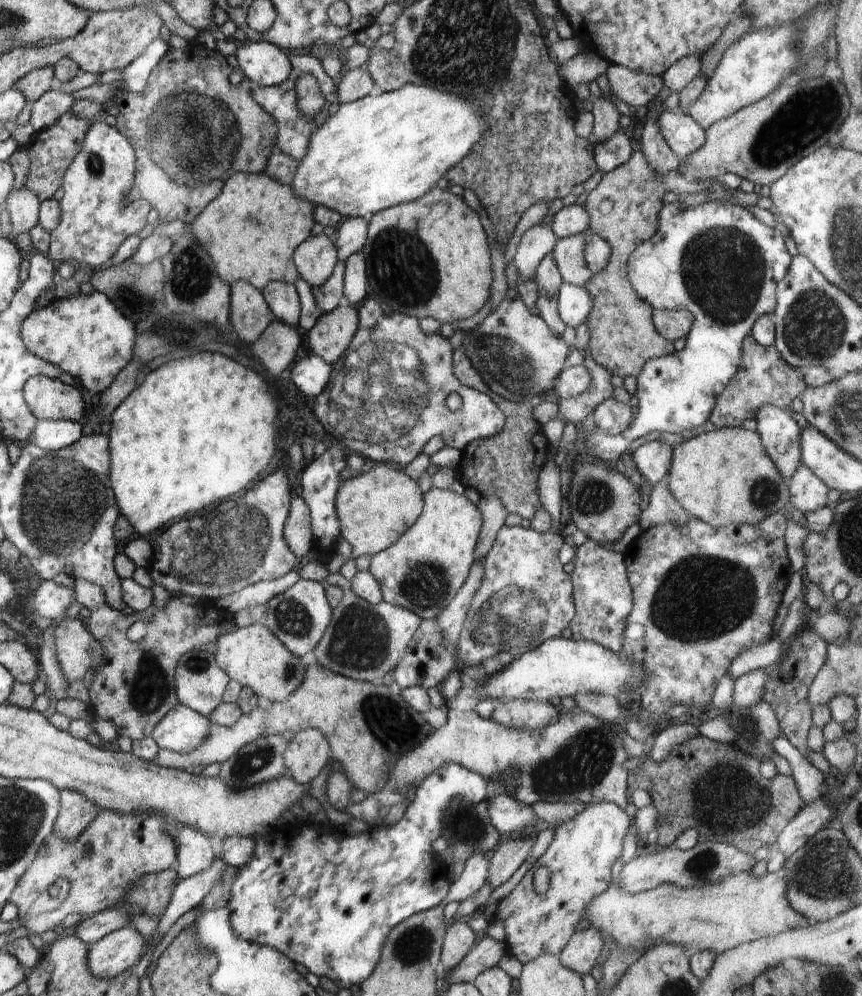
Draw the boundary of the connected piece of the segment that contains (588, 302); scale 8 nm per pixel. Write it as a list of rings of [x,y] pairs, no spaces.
[[[562,283],[559,286],[558,314],[564,324],[576,328],[586,321],[593,307],[593,298],[581,286]]]

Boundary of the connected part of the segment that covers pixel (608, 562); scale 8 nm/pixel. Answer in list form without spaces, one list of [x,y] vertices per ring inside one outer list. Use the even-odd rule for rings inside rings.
[[[588,539],[583,545],[576,547],[576,550],[574,571],[570,575],[576,611],[575,617],[569,624],[573,639],[575,641],[592,641],[611,650],[614,654],[622,655],[624,631],[628,615],[633,607],[633,594],[623,554],[607,550],[592,539]]]

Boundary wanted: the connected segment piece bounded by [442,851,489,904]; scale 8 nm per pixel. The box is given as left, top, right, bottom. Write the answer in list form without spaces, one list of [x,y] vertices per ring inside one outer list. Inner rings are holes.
[[[474,851],[467,858],[460,878],[451,882],[448,894],[444,897],[442,904],[450,901],[459,903],[465,898],[472,896],[489,878],[489,860],[482,851]]]

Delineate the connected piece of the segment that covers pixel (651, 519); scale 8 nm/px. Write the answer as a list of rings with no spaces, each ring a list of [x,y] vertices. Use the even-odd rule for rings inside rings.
[[[662,480],[653,486],[648,507],[641,512],[638,523],[645,531],[657,524],[685,525],[690,517],[691,514],[673,497],[668,482]]]

